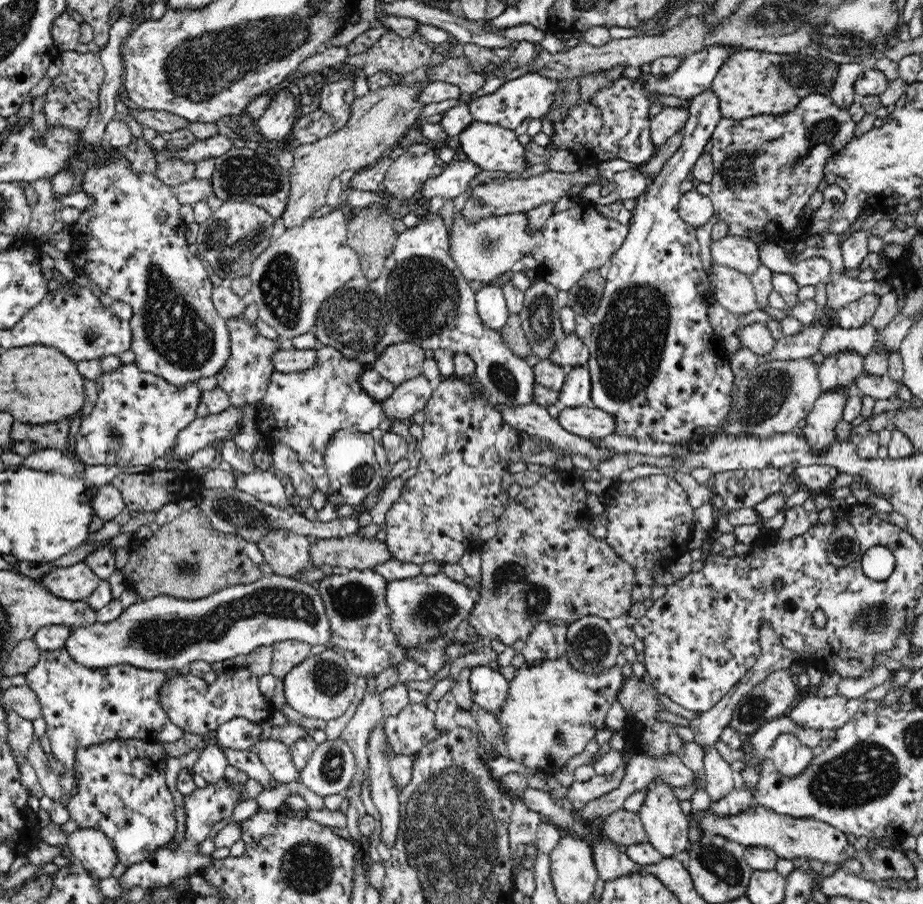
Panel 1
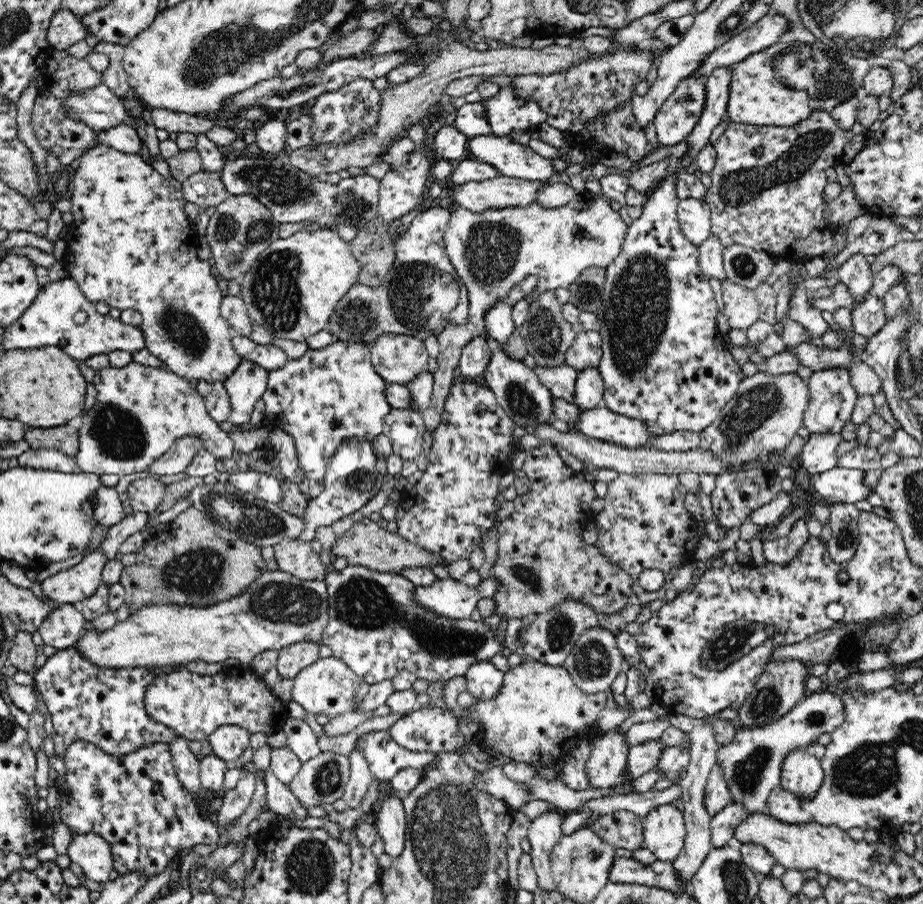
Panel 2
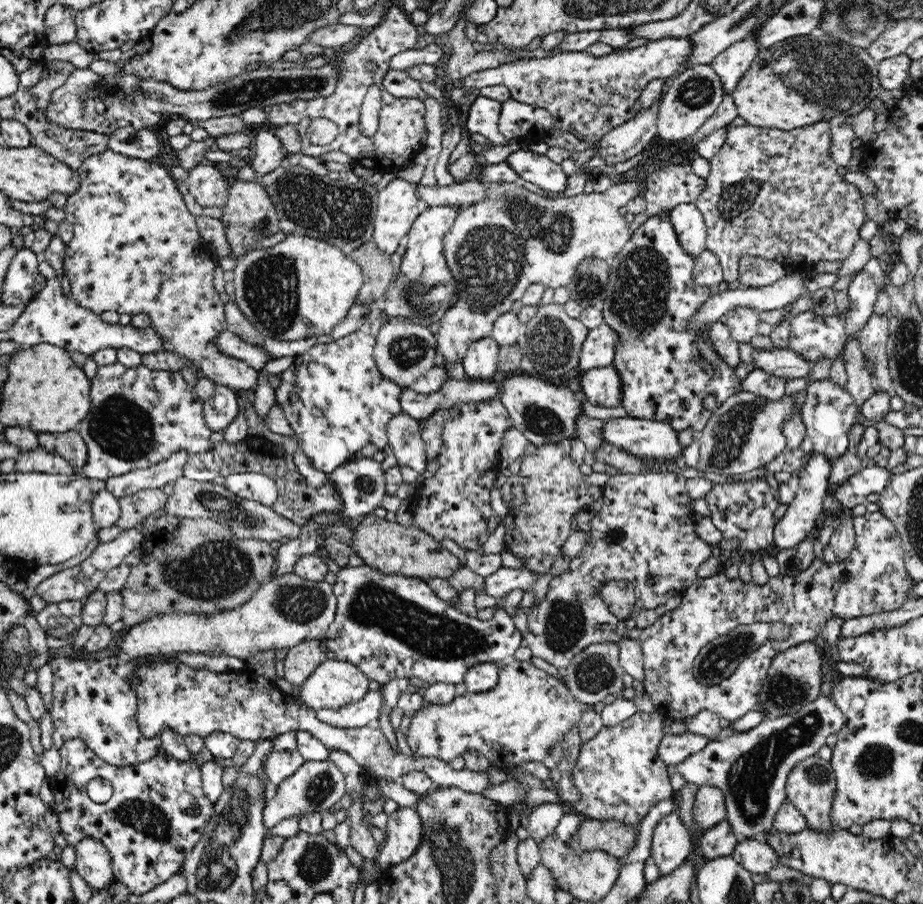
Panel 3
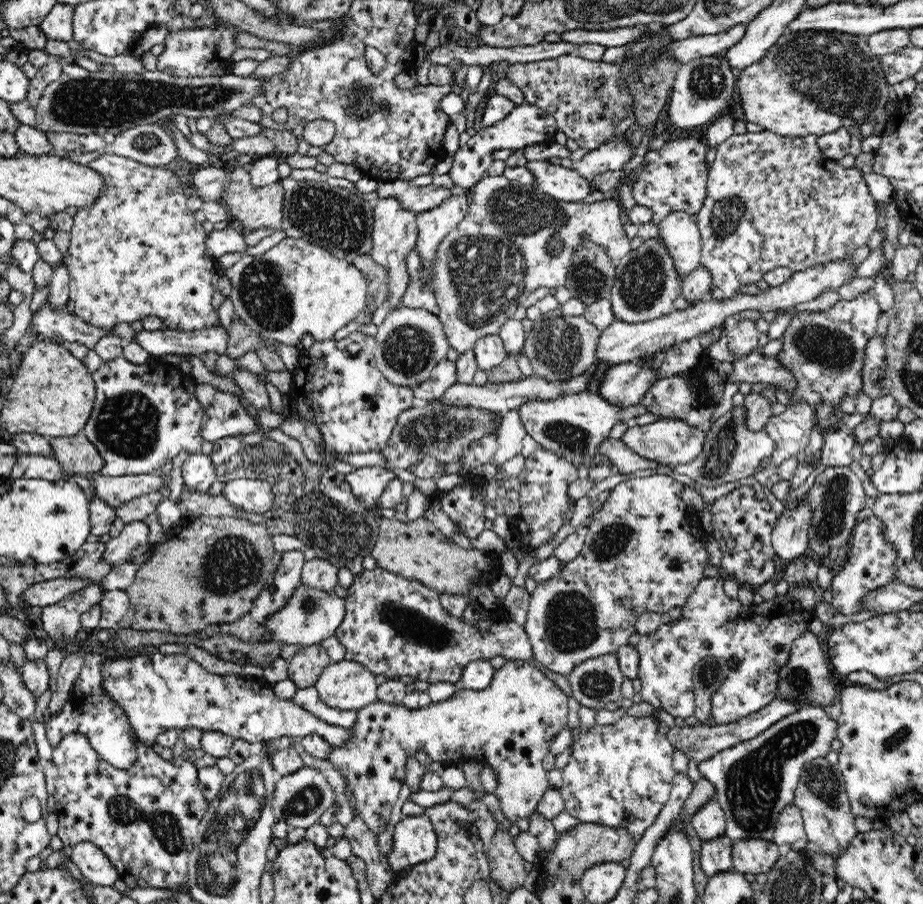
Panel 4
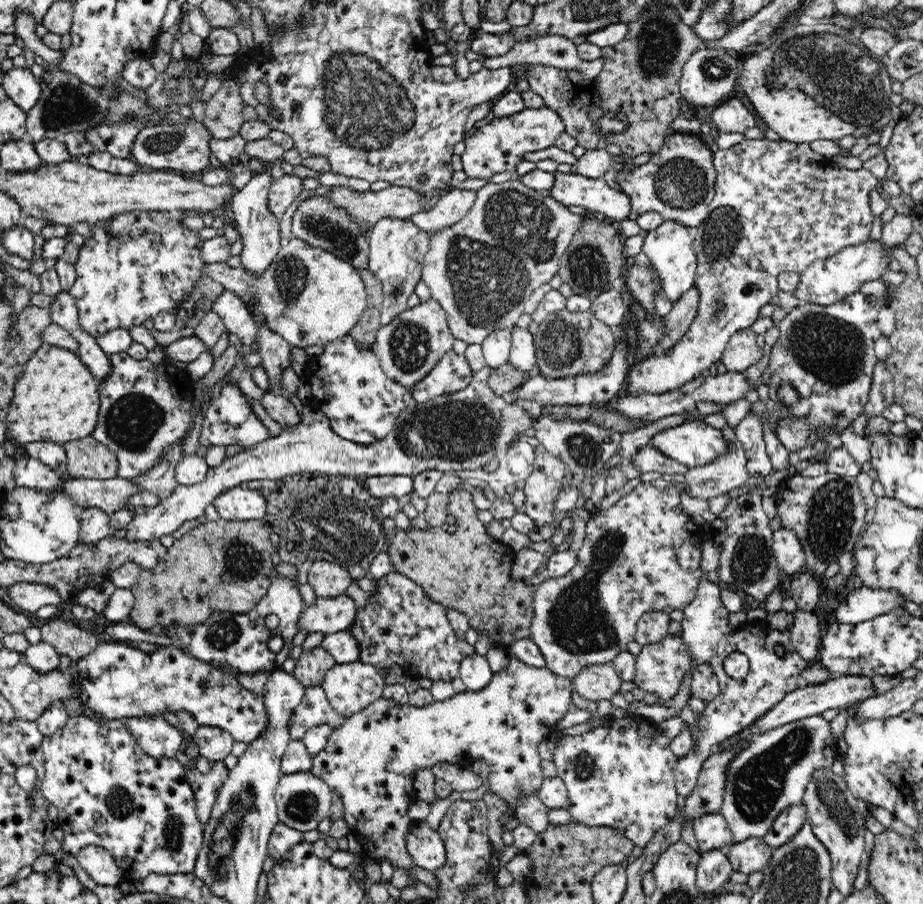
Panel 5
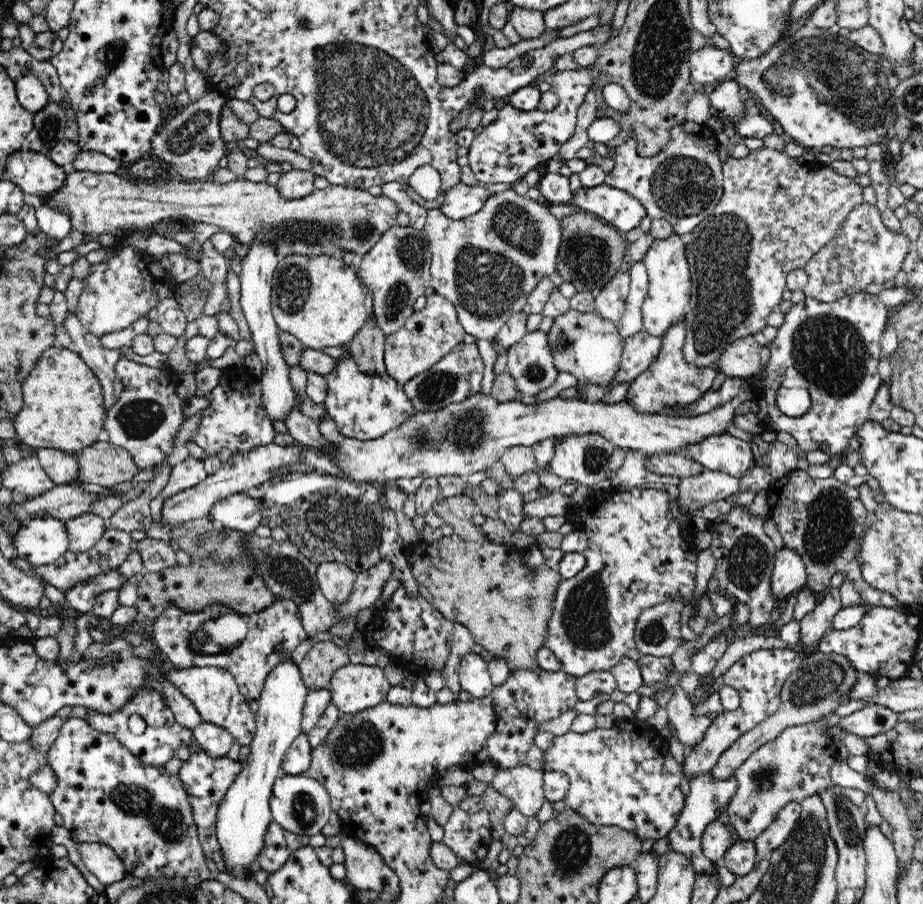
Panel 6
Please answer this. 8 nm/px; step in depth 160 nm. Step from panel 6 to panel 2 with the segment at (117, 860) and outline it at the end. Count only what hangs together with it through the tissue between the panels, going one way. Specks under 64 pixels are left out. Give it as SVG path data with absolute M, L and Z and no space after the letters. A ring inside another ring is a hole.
M95 832L73 835L66 850L70 860L80 864L86 879L100 883L109 881L108 874L114 870L114 857L110 843Z

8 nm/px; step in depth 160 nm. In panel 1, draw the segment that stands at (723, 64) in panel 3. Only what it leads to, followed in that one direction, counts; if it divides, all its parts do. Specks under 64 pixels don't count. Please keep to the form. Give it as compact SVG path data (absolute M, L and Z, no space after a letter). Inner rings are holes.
M712 89L705 90L702 94L699 94L697 97L694 97L691 101L691 105L689 107L689 114L688 118L685 123L685 127L683 128L683 141L681 142L680 148L678 151L662 166L662 169L658 171L658 174L654 175L654 179L646 188L646 191L637 199L636 206L633 210L633 216L631 218L629 224L629 234L624 239L622 246L619 246L619 249L611 256L610 266L608 270L607 279L605 279L605 288L601 296L601 301L599 307L596 309L596 312L591 316L591 321L593 323L592 326L592 334L591 340L587 344L588 347L588 362L587 362L587 369L590 373L590 400L592 404L596 408L600 408L600 410L610 414L610 416L614 417L614 422L616 422L616 426L614 426L614 435L622 436L624 438L632 438L636 442L662 442L663 444L670 444L670 445L684 445L684 446L691 446L692 437L697 435L697 437L702 437L703 435L715 435L715 431L718 429L718 426L722 423L722 420L726 417L726 414L730 411L730 392L732 392L732 369L730 368L729 360L729 353L726 351L726 348L722 346L722 338L716 335L716 332L710 327L710 323L708 322L708 315L706 310L708 310L709 305L715 302L715 295L713 294L712 284L709 277L709 272L704 270L704 266L702 265L702 260L700 259L700 244L698 243L697 236L696 236L696 229L692 226L687 225L684 223L684 220L680 217L678 213L679 203L681 200L681 193L680 191L680 184L687 179L691 179L691 171L692 168L696 165L696 162L701 158L703 154L704 147L706 146L706 142L710 140L714 128L716 128L716 124L718 124L718 120L723 116L720 114L720 101L718 101L718 97L714 95L714 91Z

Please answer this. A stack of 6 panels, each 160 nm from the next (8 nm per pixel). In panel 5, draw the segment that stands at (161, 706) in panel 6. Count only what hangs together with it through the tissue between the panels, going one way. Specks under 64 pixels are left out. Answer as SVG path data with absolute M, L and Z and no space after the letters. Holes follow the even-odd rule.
M164 717L127 718L124 721L142 750L150 756L172 758L182 748L182 734Z

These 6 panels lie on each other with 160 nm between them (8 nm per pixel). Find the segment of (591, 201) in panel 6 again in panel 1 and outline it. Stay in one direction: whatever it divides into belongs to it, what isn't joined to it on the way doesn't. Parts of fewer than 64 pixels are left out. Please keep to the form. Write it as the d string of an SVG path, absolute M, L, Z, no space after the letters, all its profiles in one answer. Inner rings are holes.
M472 120L458 134L460 148L476 167L487 171L522 172L528 168L524 146L516 139L513 130L490 122Z

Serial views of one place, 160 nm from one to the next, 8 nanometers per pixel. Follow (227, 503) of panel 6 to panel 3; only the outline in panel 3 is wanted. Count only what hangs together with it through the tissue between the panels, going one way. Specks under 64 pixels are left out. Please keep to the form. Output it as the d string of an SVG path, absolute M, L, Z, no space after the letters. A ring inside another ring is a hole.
M262 473L231 474L225 477L224 485L240 498L249 498L270 507L276 502L278 496L275 480Z

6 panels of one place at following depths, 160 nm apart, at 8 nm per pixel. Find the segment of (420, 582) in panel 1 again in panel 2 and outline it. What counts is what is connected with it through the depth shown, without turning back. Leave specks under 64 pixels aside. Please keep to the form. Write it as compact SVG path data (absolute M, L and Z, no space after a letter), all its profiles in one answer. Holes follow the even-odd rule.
M489 577L475 587L452 578L436 579L426 586L414 586L414 601L436 613L436 615L453 619L470 619L476 603L480 598L491 598L498 588L498 581Z

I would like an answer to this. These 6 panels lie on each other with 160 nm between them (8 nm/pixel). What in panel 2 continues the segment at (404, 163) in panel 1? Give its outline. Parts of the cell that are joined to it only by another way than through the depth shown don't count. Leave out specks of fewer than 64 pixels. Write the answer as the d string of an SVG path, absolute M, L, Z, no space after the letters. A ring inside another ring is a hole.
M426 154L422 158L419 166L406 170L401 167L398 169L390 169L387 174L380 180L379 186L379 202L377 208L377 216L384 223L398 220L398 218L408 215L415 207L421 205L428 178L431 178L431 168L433 161L426 158Z

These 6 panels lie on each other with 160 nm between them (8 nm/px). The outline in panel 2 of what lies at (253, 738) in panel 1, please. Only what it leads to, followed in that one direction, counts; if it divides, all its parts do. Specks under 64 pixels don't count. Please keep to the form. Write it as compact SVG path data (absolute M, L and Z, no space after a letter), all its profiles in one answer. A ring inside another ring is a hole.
M234 724L219 726L208 738L213 754L229 763L236 760L249 746L249 736L245 728Z

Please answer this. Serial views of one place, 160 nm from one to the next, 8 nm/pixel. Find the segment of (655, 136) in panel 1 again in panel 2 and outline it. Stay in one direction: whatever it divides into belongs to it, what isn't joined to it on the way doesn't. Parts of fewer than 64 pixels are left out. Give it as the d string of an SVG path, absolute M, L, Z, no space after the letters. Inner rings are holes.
M686 77L660 106L652 120L660 146L675 146L692 132L704 110L704 88L700 77Z

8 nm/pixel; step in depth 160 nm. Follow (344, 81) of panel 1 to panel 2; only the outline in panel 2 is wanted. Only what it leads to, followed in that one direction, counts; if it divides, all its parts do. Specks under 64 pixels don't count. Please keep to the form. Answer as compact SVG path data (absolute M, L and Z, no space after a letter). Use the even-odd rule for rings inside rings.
M370 78L356 79L332 93L319 94L316 103L309 108L309 115L313 118L311 126L313 145L348 142L354 136L368 132L370 126L376 124L375 113L378 112L378 102L380 102L380 90L374 88Z

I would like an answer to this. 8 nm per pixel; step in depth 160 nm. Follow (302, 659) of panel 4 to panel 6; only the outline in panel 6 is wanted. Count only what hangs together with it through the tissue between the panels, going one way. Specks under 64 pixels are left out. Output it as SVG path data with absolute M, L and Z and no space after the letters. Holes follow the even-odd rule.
M330 641L313 644L310 651L298 665L303 683L311 690L327 689L334 672L347 666L349 657L344 650Z

